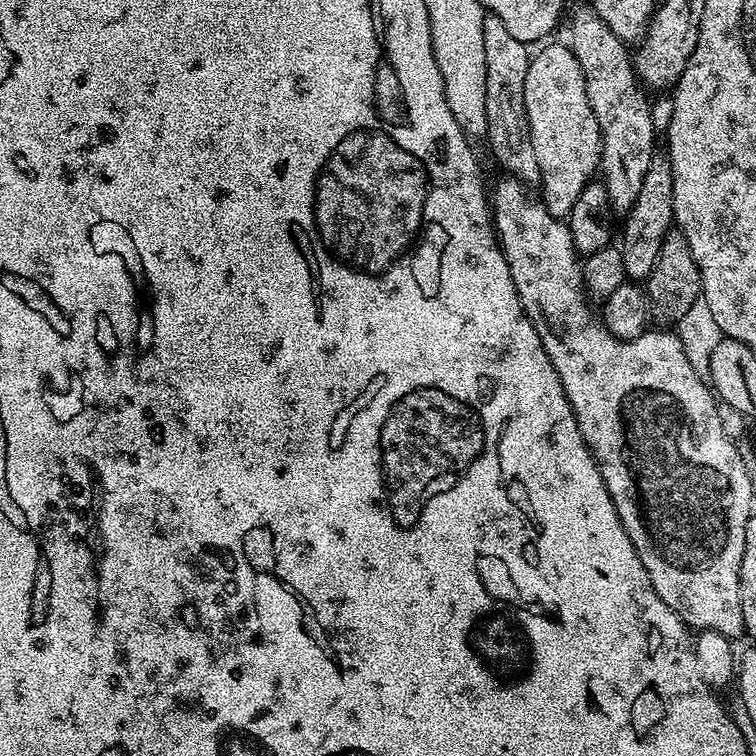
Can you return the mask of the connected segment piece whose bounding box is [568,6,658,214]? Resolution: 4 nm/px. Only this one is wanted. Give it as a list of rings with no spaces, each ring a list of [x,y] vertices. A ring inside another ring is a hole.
[[[591,6],[580,8],[572,16],[572,25],[568,32],[572,35],[570,47],[572,53],[578,58],[582,66],[582,74],[586,82],[586,98],[590,98],[590,110],[594,110],[594,118],[598,122],[600,131],[600,166],[599,175],[602,177],[604,188],[608,191],[611,211],[613,213],[627,214],[630,206],[634,206],[634,198],[638,198],[638,189],[642,186],[642,178],[646,178],[646,170],[650,170],[650,162],[657,155],[656,124],[652,121],[652,108],[648,105],[649,93],[640,83],[636,74],[633,53],[629,45],[606,26]]]

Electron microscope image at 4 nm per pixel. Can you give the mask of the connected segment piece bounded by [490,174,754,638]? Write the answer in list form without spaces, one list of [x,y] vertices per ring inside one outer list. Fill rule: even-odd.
[[[508,174],[496,185],[490,188],[490,211],[494,221],[496,235],[500,241],[500,247],[504,250],[504,257],[510,266],[510,278],[514,278],[514,290],[518,290],[518,298],[522,302],[522,310],[532,320],[532,324],[538,330],[538,338],[562,382],[562,390],[574,410],[574,418],[578,422],[578,430],[586,442],[586,446],[592,452],[596,460],[598,470],[602,474],[602,482],[606,482],[606,490],[610,494],[610,502],[614,502],[614,510],[618,510],[618,518],[622,522],[622,530],[626,532],[626,538],[634,544],[634,550],[638,558],[642,558],[642,566],[662,602],[689,629],[703,630],[705,632],[717,632],[729,638],[743,637],[745,635],[742,622],[742,605],[738,599],[738,566],[742,566],[742,546],[746,543],[746,522],[754,514],[752,508],[752,484],[754,477],[748,472],[748,461],[742,458],[737,441],[733,440],[726,420],[720,417],[721,405],[714,395],[706,380],[694,372],[686,353],[682,348],[682,342],[677,333],[672,330],[646,330],[638,338],[633,340],[620,340],[604,325],[603,319],[591,308],[589,297],[584,291],[584,269],[582,256],[575,248],[571,240],[571,232],[567,223],[561,217],[550,214],[543,199],[531,196],[529,189],[523,180],[517,180],[515,176]],[[718,452],[718,460],[708,460],[704,457]]]

